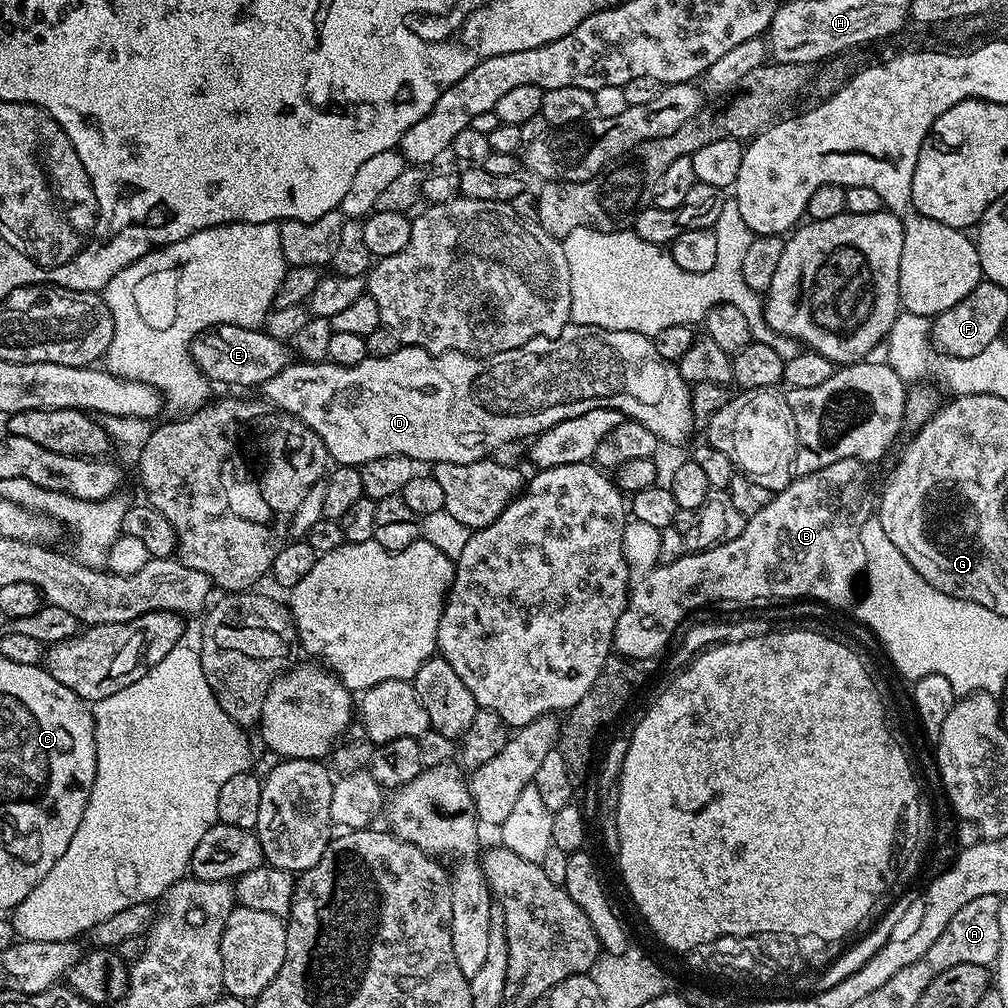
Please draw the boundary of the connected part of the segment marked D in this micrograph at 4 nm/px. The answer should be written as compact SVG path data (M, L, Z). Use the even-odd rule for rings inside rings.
M575 322L568 323L552 340L539 336L521 348L502 350L493 356L435 353L402 346L390 358L369 356L349 368L331 362L292 362L282 374L274 374L262 385L263 399L310 426L336 464L357 466L395 452L417 462L432 460L433 465L478 462L491 457L495 453L492 451L503 444L527 441L558 422L599 408L618 410L668 444L684 444L694 428L692 391L677 365L659 356L653 337Z

